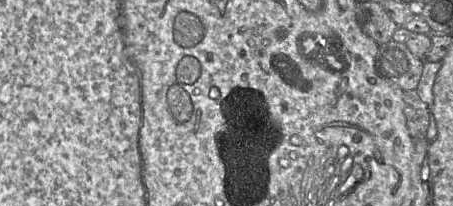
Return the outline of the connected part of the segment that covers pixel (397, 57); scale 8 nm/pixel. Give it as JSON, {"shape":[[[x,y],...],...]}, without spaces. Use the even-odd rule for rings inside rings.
{"shape":[[[393,39],[379,45],[377,74],[404,91],[416,90],[423,72],[424,60],[416,57],[405,43]]]}

